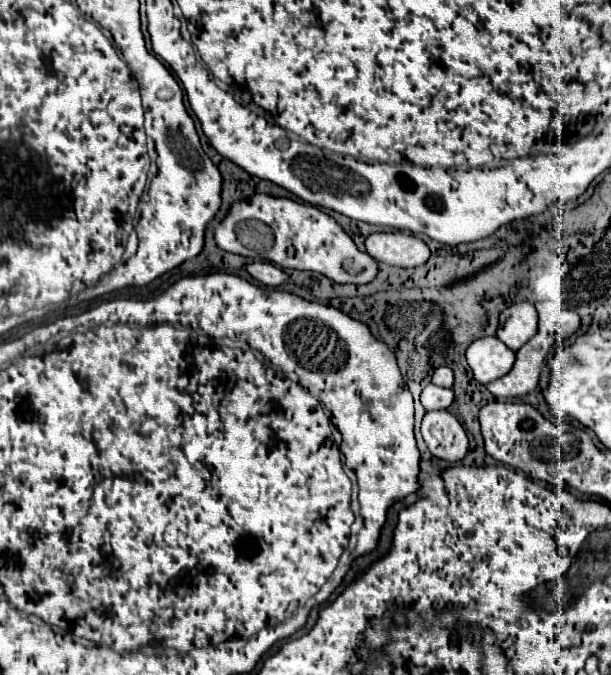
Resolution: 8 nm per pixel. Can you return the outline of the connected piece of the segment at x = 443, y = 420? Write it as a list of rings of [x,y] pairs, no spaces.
[[[448,410],[426,412],[422,418],[422,436],[428,450],[448,462],[458,462],[466,456],[468,436],[454,414]]]

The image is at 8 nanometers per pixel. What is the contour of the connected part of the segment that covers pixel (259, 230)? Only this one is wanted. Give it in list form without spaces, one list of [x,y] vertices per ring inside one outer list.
[[[256,194],[246,202],[236,202],[220,226],[216,226],[214,236],[216,244],[226,252],[268,260],[280,268],[314,270],[338,284],[368,284],[378,274],[378,262],[360,252],[332,216],[290,198]]]

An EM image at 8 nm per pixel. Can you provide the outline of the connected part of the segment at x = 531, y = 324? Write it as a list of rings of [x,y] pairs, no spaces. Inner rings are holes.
[[[518,302],[508,306],[500,314],[498,338],[510,348],[520,350],[524,342],[528,342],[538,328],[538,312],[530,302]]]

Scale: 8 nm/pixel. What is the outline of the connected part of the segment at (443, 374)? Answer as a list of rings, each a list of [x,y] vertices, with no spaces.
[[[440,366],[434,376],[432,376],[432,384],[442,386],[442,388],[452,388],[454,384],[454,372],[448,366]]]

